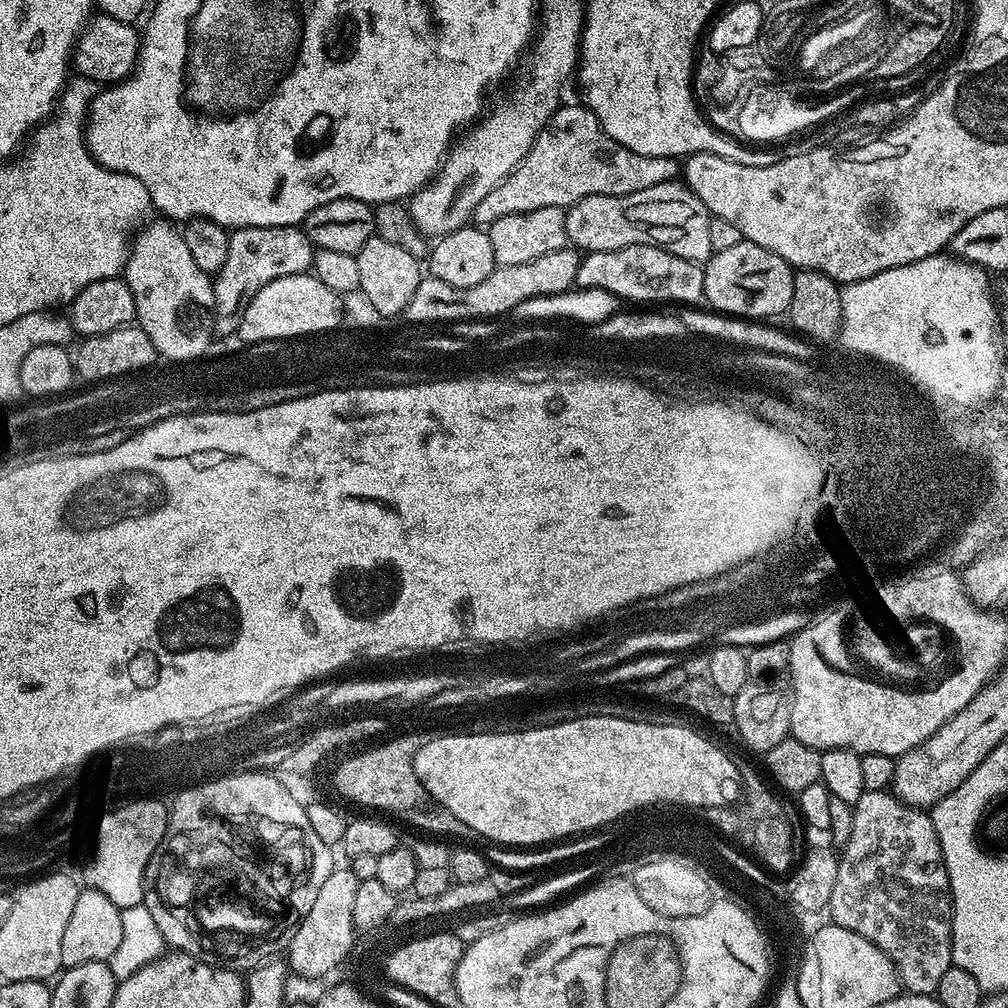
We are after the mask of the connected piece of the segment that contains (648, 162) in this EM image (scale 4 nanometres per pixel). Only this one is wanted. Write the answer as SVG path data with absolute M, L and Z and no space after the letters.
M583 103L567 104L549 118L520 165L478 202L474 217L477 225L487 226L511 212L540 210L542 206L567 210L590 194L634 194L681 175L682 164L677 157L634 154L602 130L598 118Z

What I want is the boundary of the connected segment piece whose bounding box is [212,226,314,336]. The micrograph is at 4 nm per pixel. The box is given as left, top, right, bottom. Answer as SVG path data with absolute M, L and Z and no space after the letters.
M254 226L237 228L230 235L230 254L220 272L212 281L216 315L214 328L217 333L228 336L240 327L240 314L244 305L262 286L274 282L274 278L286 278L308 272L312 267L314 246L300 226Z

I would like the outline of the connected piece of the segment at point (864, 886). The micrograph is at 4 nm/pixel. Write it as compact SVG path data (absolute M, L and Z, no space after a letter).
M891 791L866 792L852 807L850 838L842 845L838 878L830 893L826 912L831 923L862 934L896 967L903 991L913 996L931 996L952 962L952 891L942 858L942 846L931 815L923 808L910 808Z

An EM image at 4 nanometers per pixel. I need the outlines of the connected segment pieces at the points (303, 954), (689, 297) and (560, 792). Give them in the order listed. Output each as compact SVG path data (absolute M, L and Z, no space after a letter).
M348 866L333 867L330 878L322 882L322 890L318 890L314 906L310 906L310 910L300 920L300 925L294 929L287 941L289 944L286 960L295 975L324 978L331 974L339 963L348 959L354 948L352 939L357 939L358 936L354 926L354 897L359 885L359 878Z
M635 244L622 250L602 250L587 253L581 259L576 275L575 287L601 288L620 297L621 301L628 300L669 300L672 306L699 305L704 300L704 269L697 261L680 258L678 254L670 254L665 248L653 244Z
M592 716L565 718L563 728L547 728L544 732L524 732L524 736L471 736L470 738L449 738L436 740L436 744L428 744L424 752L418 753L416 768L418 775L424 776L424 784L440 796L440 805L460 818L466 826L472 828L477 837L485 836L488 842L505 846L544 846L549 842L560 842L577 834L588 834L593 830L603 829L603 824L632 812L635 808L644 808L647 804L685 804L688 808L724 808L732 806L741 799L742 786L732 770L732 764L711 744L703 740L696 732L683 728L680 722L670 725L649 724L642 719L637 724L620 724L620 720L596 720Z

